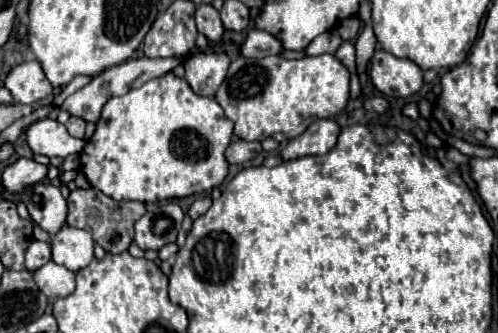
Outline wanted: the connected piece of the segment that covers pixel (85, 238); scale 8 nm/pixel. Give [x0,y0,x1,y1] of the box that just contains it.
[52,225,94,271]

